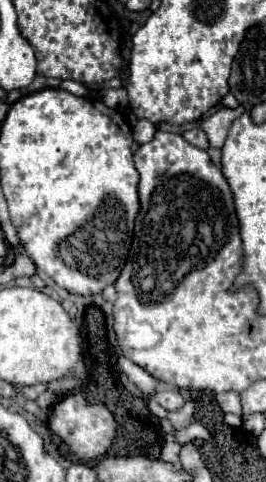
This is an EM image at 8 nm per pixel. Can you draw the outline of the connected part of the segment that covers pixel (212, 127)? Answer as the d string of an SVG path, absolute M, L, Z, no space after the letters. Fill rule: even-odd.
M237 107L237 109L217 109L215 113L211 113L209 117L205 117L201 123L201 129L207 133L207 139L209 139L209 145L211 147L221 147L225 137L227 137L227 131L229 131L229 125L233 123L233 119L237 119L245 109L243 107Z

